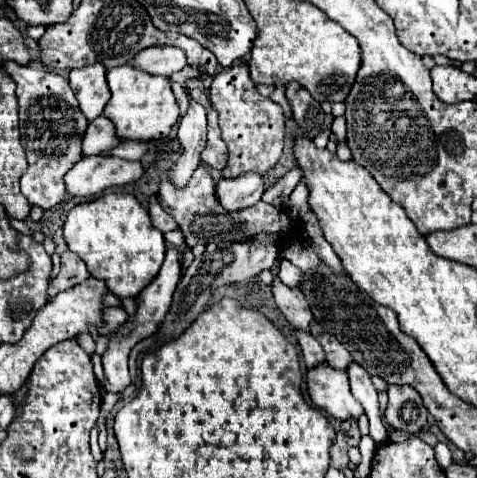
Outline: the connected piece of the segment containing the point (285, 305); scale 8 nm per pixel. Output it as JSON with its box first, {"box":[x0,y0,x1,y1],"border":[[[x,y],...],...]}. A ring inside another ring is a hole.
{"box":[273,278,315,332],"border":[[[275,278],[275,282],[273,282],[273,296],[275,296],[277,308],[289,320],[289,324],[295,330],[309,332],[309,326],[311,326],[311,322],[315,318],[313,318],[313,312],[311,312],[309,304],[307,304],[303,292],[297,290],[297,288],[289,288],[279,278]]]}

